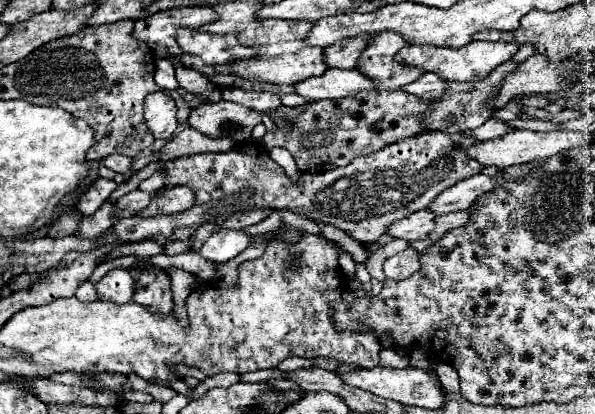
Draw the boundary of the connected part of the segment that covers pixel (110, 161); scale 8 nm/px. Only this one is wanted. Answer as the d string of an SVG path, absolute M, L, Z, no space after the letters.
M112 155L112 157L102 159L102 163L104 163L108 169L116 171L116 173L128 173L128 171L132 169L132 165L134 165L134 159L124 157L124 155Z

